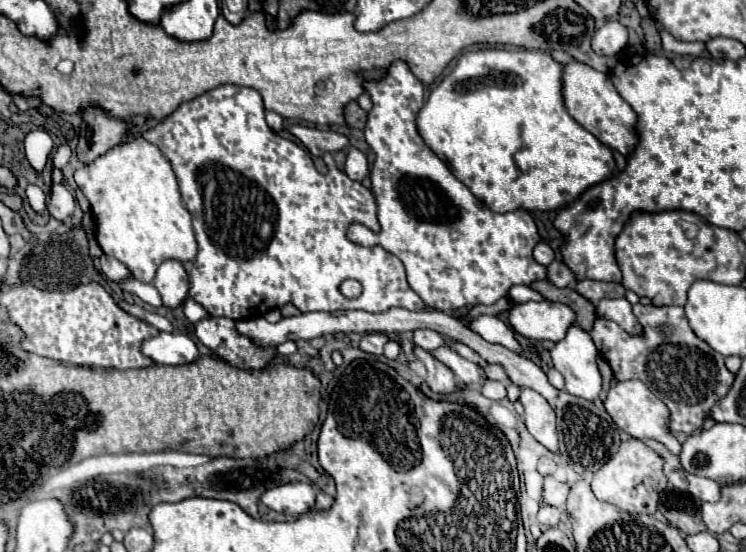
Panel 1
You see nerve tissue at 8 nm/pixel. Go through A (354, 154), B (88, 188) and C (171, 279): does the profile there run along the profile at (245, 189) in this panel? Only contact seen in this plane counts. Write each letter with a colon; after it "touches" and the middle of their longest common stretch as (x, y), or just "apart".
A: touches (350, 177)
B: touches (178, 190)
C: touches (188, 283)

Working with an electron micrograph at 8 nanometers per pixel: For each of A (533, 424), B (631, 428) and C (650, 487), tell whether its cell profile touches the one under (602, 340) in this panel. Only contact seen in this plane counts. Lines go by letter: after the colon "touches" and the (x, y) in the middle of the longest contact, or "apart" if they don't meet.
A: apart
B: touches (661, 401)
C: apart

